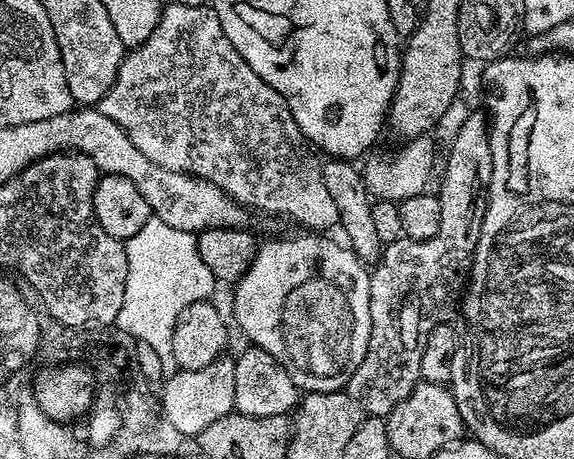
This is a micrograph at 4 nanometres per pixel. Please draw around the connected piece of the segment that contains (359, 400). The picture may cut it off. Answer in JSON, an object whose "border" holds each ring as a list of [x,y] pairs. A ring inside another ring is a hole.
{"border":[[[472,111],[469,119],[461,126],[461,131],[457,134],[457,139],[454,139],[446,150],[447,166],[443,169],[443,186],[437,189],[437,196],[441,203],[441,231],[437,231],[437,235],[433,235],[433,239],[428,241],[409,241],[400,239],[394,241],[392,245],[386,246],[382,250],[381,256],[374,266],[371,273],[371,286],[369,287],[369,319],[371,320],[371,334],[369,335],[369,347],[365,351],[365,359],[361,359],[361,367],[357,367],[357,371],[353,371],[353,375],[349,379],[345,392],[349,394],[353,400],[363,408],[364,414],[368,417],[387,418],[393,411],[393,407],[397,407],[397,403],[401,403],[401,399],[405,399],[415,390],[421,378],[421,351],[425,347],[425,339],[429,339],[429,331],[433,331],[433,327],[438,325],[446,325],[452,320],[451,316],[456,316],[457,310],[461,305],[461,298],[465,293],[465,286],[469,281],[471,272],[471,263],[475,260],[475,248],[479,242],[481,235],[481,223],[485,219],[485,211],[487,210],[487,187],[491,183],[493,175],[493,155],[491,154],[491,139],[489,136],[489,121],[482,112]]]}

